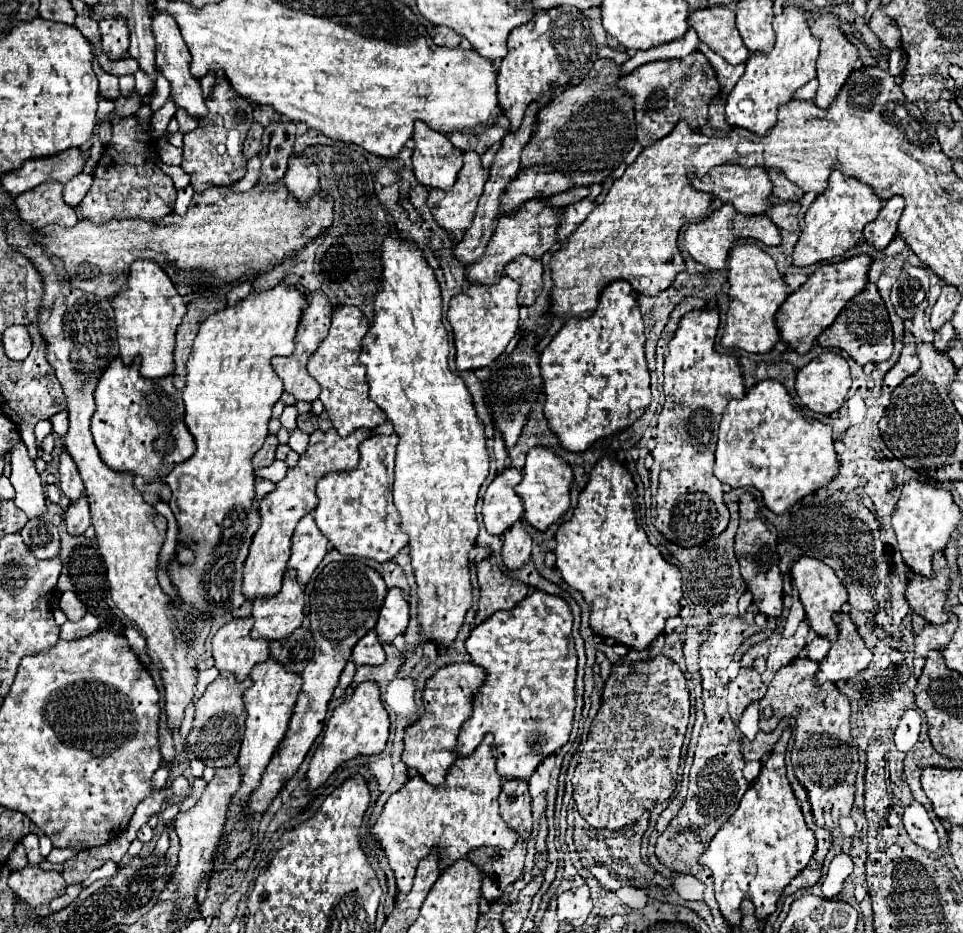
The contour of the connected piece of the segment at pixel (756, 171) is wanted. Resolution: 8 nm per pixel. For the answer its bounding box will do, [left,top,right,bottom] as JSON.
[692,164,772,214]

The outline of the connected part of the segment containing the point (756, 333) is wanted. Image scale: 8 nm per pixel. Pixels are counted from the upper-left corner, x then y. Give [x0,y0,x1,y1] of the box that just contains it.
[720,242,788,354]

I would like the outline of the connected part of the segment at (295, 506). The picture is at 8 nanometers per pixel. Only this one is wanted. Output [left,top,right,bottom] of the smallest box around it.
[242,428,372,602]

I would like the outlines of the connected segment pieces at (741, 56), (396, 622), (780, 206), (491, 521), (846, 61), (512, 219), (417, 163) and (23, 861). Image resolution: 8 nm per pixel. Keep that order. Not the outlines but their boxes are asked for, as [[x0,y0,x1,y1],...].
[[688,6,750,64],[376,588,408,642],[766,202,802,232],[484,468,524,534],[810,10,858,108],[466,200,558,284],[414,122,462,190],[5,844,28,870]]

